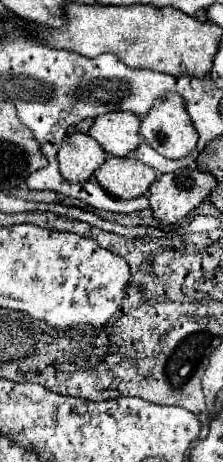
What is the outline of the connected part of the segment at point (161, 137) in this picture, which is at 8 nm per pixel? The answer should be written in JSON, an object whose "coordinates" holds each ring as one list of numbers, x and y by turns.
{"coordinates":[[178,94,164,100,156,98,150,112,140,120,140,136,166,158,182,158,190,154,198,142,198,132]]}

